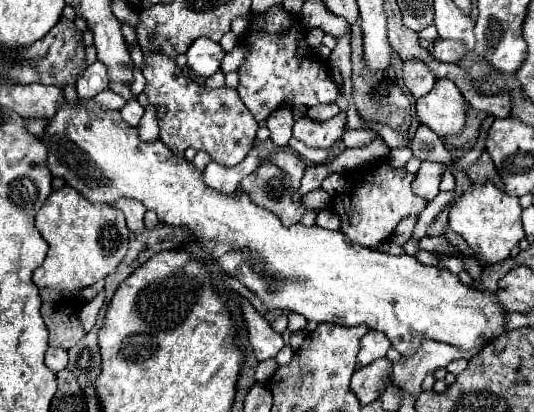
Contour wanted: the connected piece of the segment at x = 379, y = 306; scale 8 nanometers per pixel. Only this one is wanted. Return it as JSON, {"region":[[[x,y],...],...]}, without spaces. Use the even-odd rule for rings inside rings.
{"region":[[[78,98],[78,100],[76,100],[76,106],[70,106],[68,102],[60,104],[58,110],[56,110],[56,114],[54,114],[54,118],[48,120],[48,126],[46,126],[44,134],[40,136],[40,140],[42,140],[44,146],[48,148],[48,160],[46,160],[46,164],[48,164],[48,170],[52,172],[52,176],[64,178],[68,186],[76,188],[80,194],[84,194],[84,196],[86,196],[90,202],[94,202],[94,204],[108,204],[108,206],[112,206],[112,204],[114,204],[116,200],[120,200],[120,198],[134,198],[134,200],[142,202],[146,208],[154,210],[154,212],[158,214],[158,220],[160,220],[160,222],[168,224],[168,226],[174,226],[174,228],[178,228],[178,226],[188,228],[188,230],[196,236],[196,240],[202,244],[202,248],[220,264],[220,268],[222,268],[226,274],[238,278],[250,292],[254,292],[254,294],[262,300],[262,304],[264,304],[268,310],[294,310],[294,312],[302,314],[306,320],[332,322],[332,324],[340,324],[340,326],[358,326],[358,324],[364,324],[364,326],[368,326],[368,328],[372,328],[372,330],[384,332],[384,334],[388,336],[388,340],[392,342],[392,346],[394,346],[402,356],[406,356],[406,358],[408,358],[410,354],[414,354],[414,350],[418,350],[418,346],[422,344],[422,340],[438,340],[438,342],[446,342],[446,344],[450,344],[450,346],[456,346],[456,348],[460,348],[460,350],[472,350],[472,348],[478,348],[478,346],[482,346],[482,344],[486,344],[486,342],[490,342],[490,340],[494,340],[496,336],[502,334],[502,328],[504,328],[504,324],[506,324],[506,312],[504,312],[502,306],[496,302],[496,294],[484,292],[484,290],[476,290],[476,288],[470,288],[470,286],[464,286],[464,284],[460,282],[460,278],[458,278],[456,274],[452,274],[448,268],[424,266],[424,264],[420,264],[414,256],[408,256],[408,254],[390,256],[390,254],[386,254],[386,252],[378,252],[378,250],[370,250],[370,248],[364,248],[364,246],[360,246],[360,244],[354,244],[354,242],[346,240],[346,236],[344,236],[342,232],[326,230],[326,228],[320,228],[320,226],[304,226],[304,224],[300,224],[300,222],[298,222],[298,224],[292,224],[292,226],[282,226],[280,218],[278,218],[274,212],[270,212],[270,210],[266,210],[266,208],[254,204],[246,192],[218,194],[216,190],[208,188],[208,186],[204,184],[204,174],[202,174],[200,170],[194,170],[194,164],[192,164],[192,162],[188,162],[188,160],[184,160],[184,158],[182,158],[182,162],[178,162],[178,158],[174,158],[174,156],[170,154],[170,148],[168,148],[162,140],[142,142],[140,136],[138,136],[138,128],[134,128],[134,126],[122,122],[122,116],[118,114],[118,110],[104,110],[104,108],[100,108],[94,98],[88,98],[88,100]]]}

